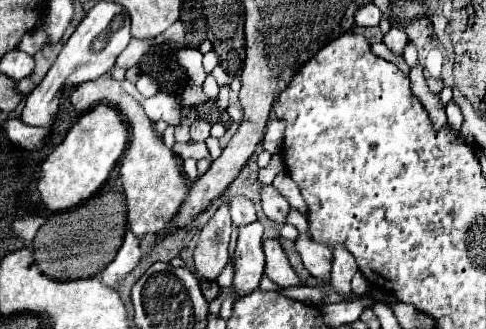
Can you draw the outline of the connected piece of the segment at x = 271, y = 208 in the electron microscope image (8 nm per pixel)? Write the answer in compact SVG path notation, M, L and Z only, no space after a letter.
M273 185L261 187L261 205L263 205L263 211L269 219L273 219L277 223L287 221L287 213L289 213L291 205Z

